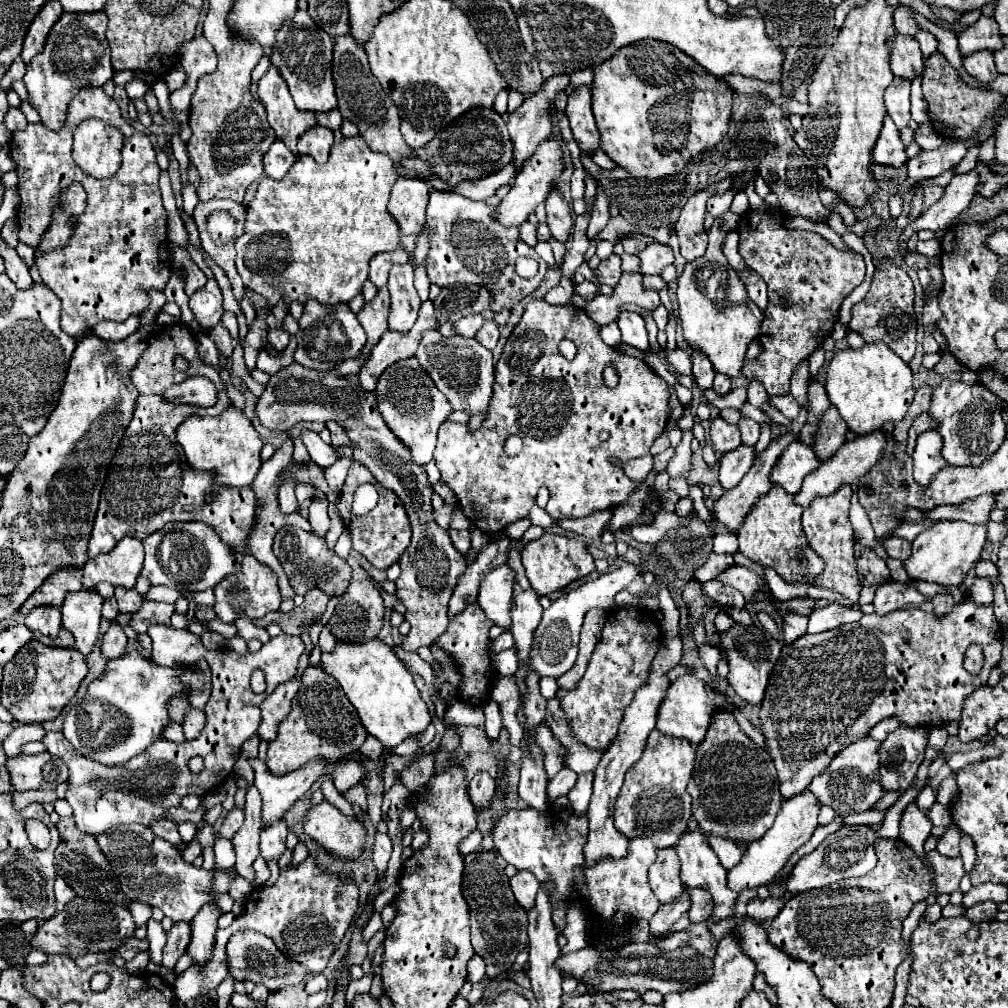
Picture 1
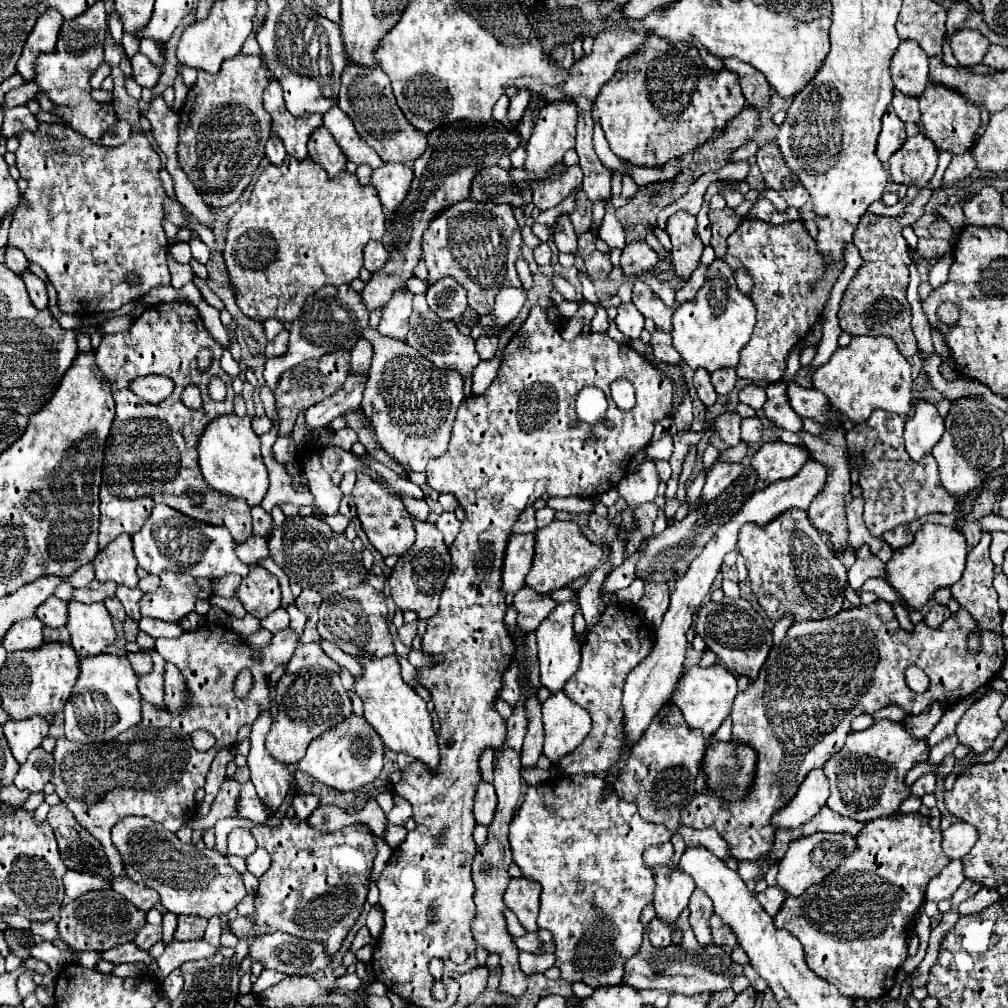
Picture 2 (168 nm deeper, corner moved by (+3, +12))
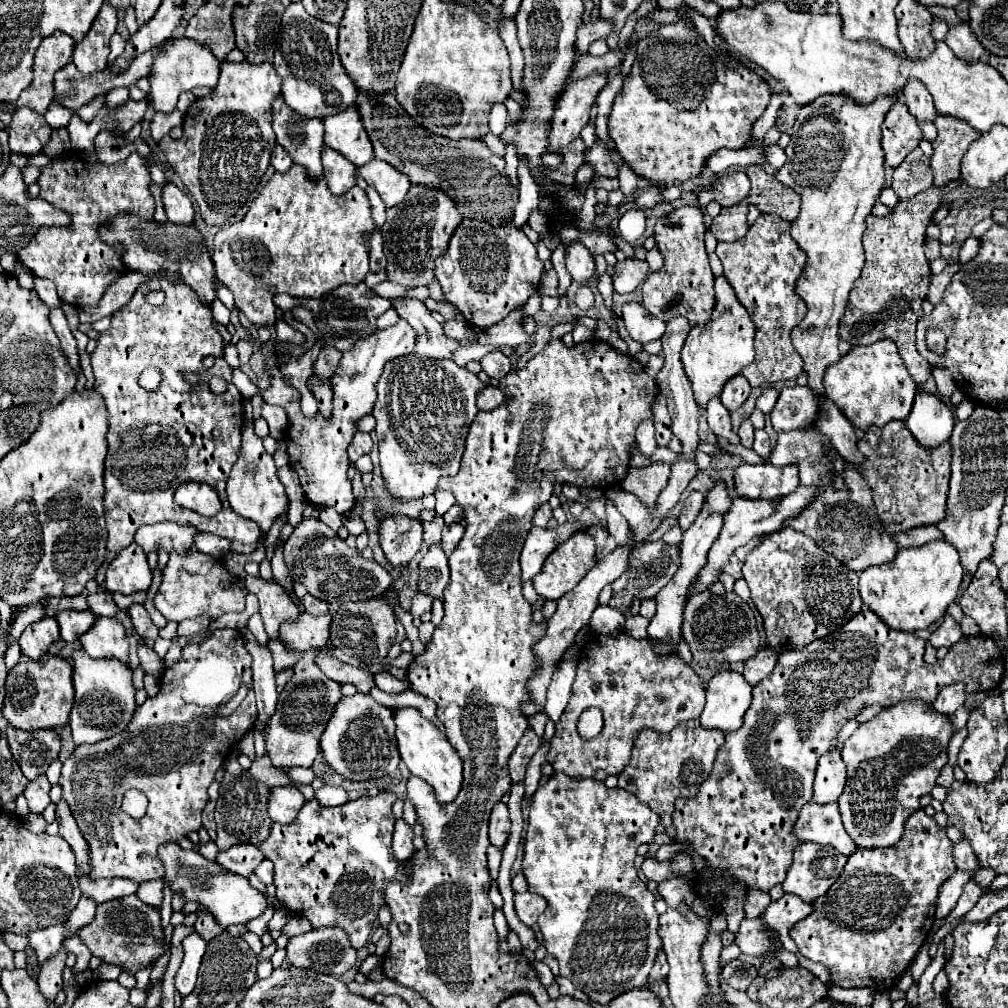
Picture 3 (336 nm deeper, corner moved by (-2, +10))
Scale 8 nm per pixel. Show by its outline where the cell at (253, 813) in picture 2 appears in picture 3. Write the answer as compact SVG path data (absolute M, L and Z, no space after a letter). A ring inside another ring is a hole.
M280 786L280 788L272 788L270 792L270 804L268 804L268 812L270 818L274 822L280 824L290 824L296 820L300 808L304 806L304 796L300 790L296 790L294 786Z

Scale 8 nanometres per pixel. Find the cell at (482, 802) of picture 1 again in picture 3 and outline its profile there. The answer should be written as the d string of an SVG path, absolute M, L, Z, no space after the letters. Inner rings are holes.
M504 802L494 806L494 812L490 814L490 844L496 848L504 848L510 834L510 816Z

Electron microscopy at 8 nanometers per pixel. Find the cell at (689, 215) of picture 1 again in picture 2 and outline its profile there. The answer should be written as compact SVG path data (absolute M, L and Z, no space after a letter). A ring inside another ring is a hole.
M685 210L675 212L673 216L669 216L665 232L669 234L671 244L673 244L671 256L677 270L675 276L689 278L693 270L699 266L699 256L703 252L703 242L697 236L695 216Z

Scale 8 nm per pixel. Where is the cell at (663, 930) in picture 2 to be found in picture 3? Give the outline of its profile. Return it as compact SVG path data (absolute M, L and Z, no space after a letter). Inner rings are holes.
M660 952L660 954L658 954L658 960L656 960L656 964L654 964L654 968L650 970L648 984L662 982L662 980L666 980L666 976L668 976L668 962L666 962L666 954Z

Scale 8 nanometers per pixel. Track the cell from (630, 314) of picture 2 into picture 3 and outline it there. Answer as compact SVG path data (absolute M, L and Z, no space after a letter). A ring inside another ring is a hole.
M628 302L622 308L622 320L628 336L640 344L660 340L666 324L654 316L650 316L638 302Z

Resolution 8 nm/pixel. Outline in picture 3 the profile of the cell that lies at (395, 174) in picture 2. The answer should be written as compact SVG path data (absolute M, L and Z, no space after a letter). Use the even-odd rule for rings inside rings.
M372 158L364 166L360 166L358 176L362 176L368 182L368 186L372 186L380 194L388 208L402 202L410 188L410 180L402 172L390 168L390 164L378 158Z

